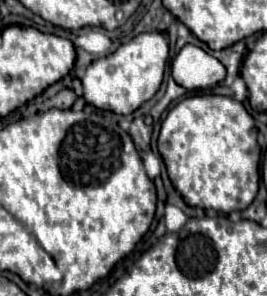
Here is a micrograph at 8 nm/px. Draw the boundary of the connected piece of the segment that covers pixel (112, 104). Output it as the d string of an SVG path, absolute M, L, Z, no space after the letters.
M146 32L122 44L114 54L94 60L82 78L84 98L88 104L114 114L132 114L148 102L160 88L168 60L168 44L160 32Z

